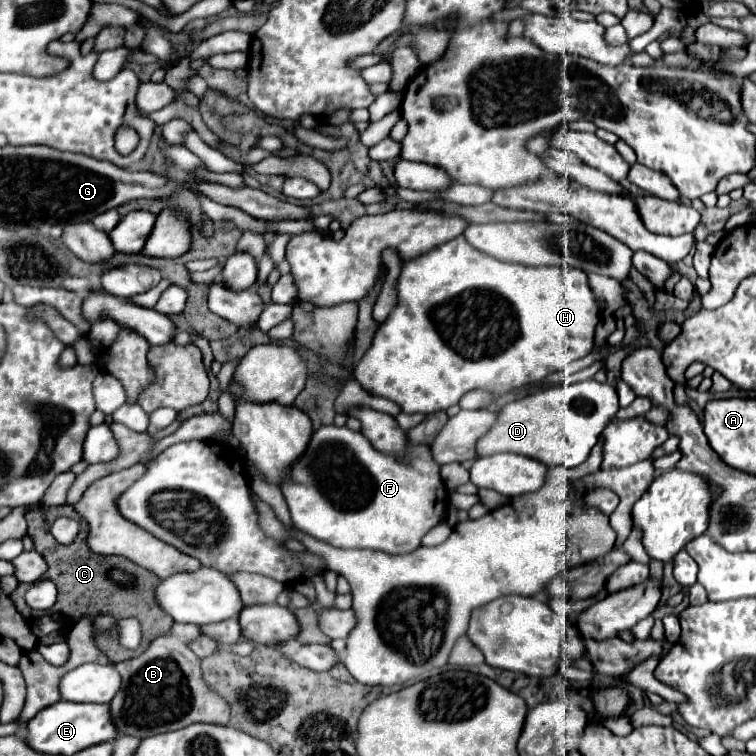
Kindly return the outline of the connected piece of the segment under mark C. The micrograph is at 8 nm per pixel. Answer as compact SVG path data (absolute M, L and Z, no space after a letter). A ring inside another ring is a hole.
M69 504L59 506L59 508L47 508L47 510L45 508L37 508L37 510L27 514L27 524L29 524L27 534L31 536L31 540L35 538L35 550L49 564L47 578L53 578L53 582L55 582L55 586L59 590L57 602L55 602L55 606L49 612L65 616L63 624L67 624L67 620L69 622L79 622L85 616L99 616L99 614L111 614L115 620L121 620L121 618L127 618L127 616L135 616L135 618L139 618L141 628L143 628L143 640L141 640L141 646L137 650L121 648L119 642L117 642L115 632L103 632L103 634L99 634L99 638L95 642L97 642L99 650L111 662L121 662L121 660L129 660L129 658L139 656L139 652L143 652L143 648L147 648L147 644L155 636L159 636L163 632L169 632L169 628L173 624L171 616L167 616L165 612L159 612L159 606L153 600L153 590L155 590L155 584L159 584L159 578L153 572L147 572L147 570L135 566L127 558L101 556L101 554L91 552L85 544L79 544L79 546L63 546L63 544L59 544L53 538L53 534L51 534L51 524L57 518L61 518L61 516L79 520L79 516L75 514L73 506L69 506ZM113 568L119 568L125 574L133 576L133 584L131 586L121 586L115 580L111 580L109 572ZM143 588L149 588L149 590L143 592ZM141 592L143 592L143 596L141 596Z

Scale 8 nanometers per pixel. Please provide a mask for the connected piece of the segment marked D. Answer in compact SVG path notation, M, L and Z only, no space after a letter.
M585 380L579 384L561 384L543 388L521 400L505 404L497 412L491 430L479 438L477 456L491 456L499 452L515 452L535 458L547 466L575 468L589 458L591 448L597 444L599 434L619 410L617 392L609 384Z

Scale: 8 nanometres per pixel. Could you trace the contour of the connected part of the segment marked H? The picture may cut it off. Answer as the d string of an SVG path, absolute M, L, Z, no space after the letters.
M457 236L457 238L441 244L433 252L427 252L427 254L415 258L415 260L405 262L403 270L401 270L401 276L399 276L399 282L397 282L397 290L399 290L399 302L397 302L395 310L379 326L371 348L365 352L365 356L361 358L361 362L357 364L353 374L355 374L355 380L367 392L371 392L375 396L389 398L389 400L397 402L403 412L411 412L411 414L413 412L429 414L429 412L437 412L437 410L447 410L449 406L457 404L459 398L465 392L475 390L475 388L491 390L491 392L497 392L497 394L507 394L511 388L545 380L549 374L563 370L573 360L583 358L591 352L595 326L599 322L597 320L597 310L601 312L601 308L597 306L597 296L595 296L595 292L589 284L587 272L583 272L579 268L563 268L563 266L523 266L523 264L501 262L501 260L473 248L463 236Z

